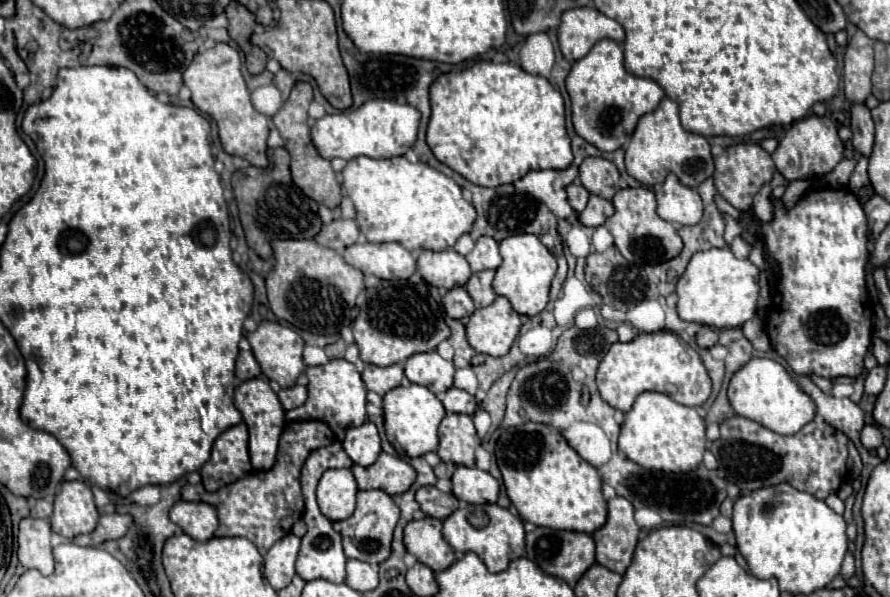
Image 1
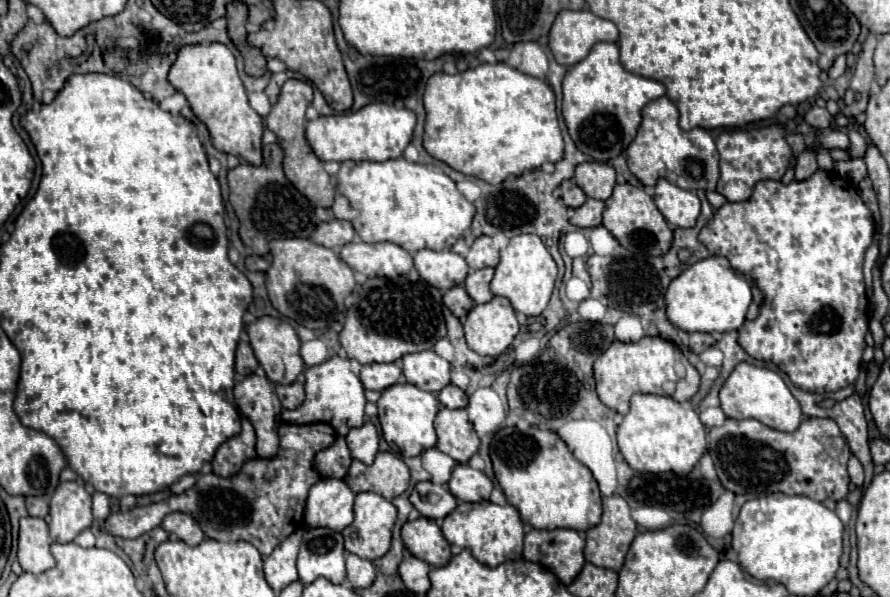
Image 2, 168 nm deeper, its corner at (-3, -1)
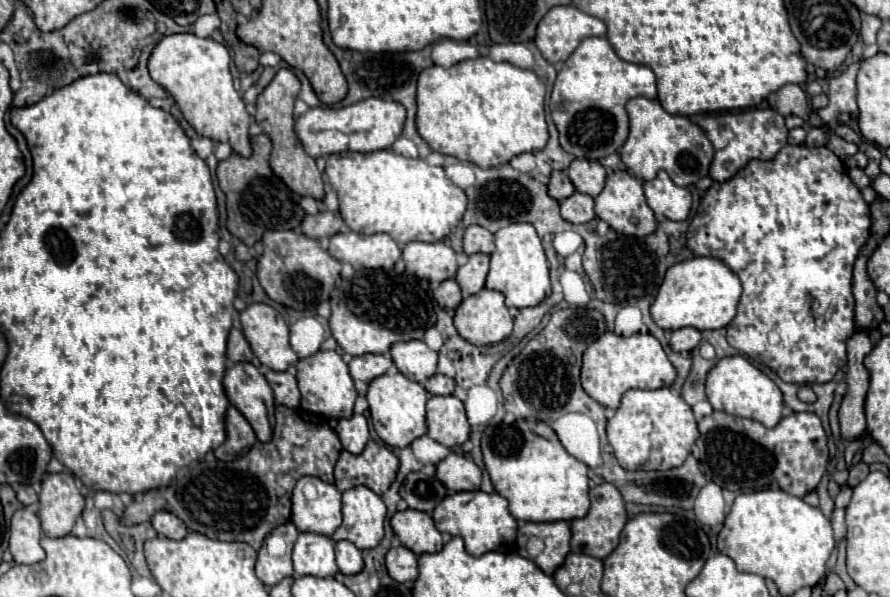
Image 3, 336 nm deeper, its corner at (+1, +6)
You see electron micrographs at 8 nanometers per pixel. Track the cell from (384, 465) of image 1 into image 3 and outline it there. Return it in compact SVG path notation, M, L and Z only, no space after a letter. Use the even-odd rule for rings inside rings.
M368 441L360 455L352 455L348 451L340 453L334 467L336 487L346 491L356 485L366 485L374 493L382 495L394 483L398 467L398 457L386 445Z

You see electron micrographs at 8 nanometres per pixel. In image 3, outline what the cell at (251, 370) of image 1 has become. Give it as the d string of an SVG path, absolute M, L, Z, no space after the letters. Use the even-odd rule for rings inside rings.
M232 329L230 337L228 337L228 359L232 363L240 363L240 361L252 361L252 349L248 345L248 341L244 339L242 331Z

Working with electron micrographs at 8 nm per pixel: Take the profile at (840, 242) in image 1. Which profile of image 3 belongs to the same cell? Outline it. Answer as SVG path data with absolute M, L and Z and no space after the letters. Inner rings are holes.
M786 145L784 149L778 151L778 155L772 161L750 161L744 169L740 169L730 181L726 183L714 183L706 197L700 201L700 207L690 223L688 229L688 247L694 255L704 255L704 257L716 257L722 259L730 269L740 277L742 281L742 297L738 305L738 313L732 319L732 323L726 327L728 329L728 343L746 353L750 359L770 367L782 381L786 383L796 383L796 385L812 385L812 383L828 383L834 379L838 369L846 365L846 343L848 337L852 337L854 329L854 307L856 299L852 293L852 269L856 263L856 257L860 255L860 249L864 247L864 241L870 237L870 221L868 221L868 205L862 199L860 189L852 183L848 177L846 167L842 161L826 147L806 147L806 145Z

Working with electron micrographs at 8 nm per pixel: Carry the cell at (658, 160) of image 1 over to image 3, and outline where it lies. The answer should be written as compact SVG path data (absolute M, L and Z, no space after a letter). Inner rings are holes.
M648 97L630 99L626 111L630 117L630 135L620 149L620 157L630 173L642 181L650 181L660 169L664 169L680 187L694 185L698 179L708 175L714 157L714 145L700 125L688 117L668 115L656 99Z

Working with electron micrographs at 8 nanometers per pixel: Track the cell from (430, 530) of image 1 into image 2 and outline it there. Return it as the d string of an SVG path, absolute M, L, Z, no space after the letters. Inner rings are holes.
M424 516L402 526L402 542L410 554L430 566L444 566L452 558L450 544L444 540L440 526Z

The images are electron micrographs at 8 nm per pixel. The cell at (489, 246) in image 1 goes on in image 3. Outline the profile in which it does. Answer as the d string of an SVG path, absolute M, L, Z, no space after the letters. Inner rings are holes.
M470 225L464 233L464 253L476 255L476 253L492 253L494 249L494 235L488 233L488 229L480 225Z

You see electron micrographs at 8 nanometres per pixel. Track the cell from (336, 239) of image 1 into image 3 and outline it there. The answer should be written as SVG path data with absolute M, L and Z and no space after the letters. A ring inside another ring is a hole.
M320 211L318 215L306 215L302 221L304 235L312 239L324 239L340 233L344 227L344 219L340 213L332 211Z

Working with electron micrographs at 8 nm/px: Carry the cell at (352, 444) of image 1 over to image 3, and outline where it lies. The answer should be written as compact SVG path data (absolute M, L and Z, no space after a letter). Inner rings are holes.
M352 415L350 419L340 419L336 425L336 433L342 441L342 447L356 455L364 451L364 445L368 443L370 437L368 421L364 415Z

